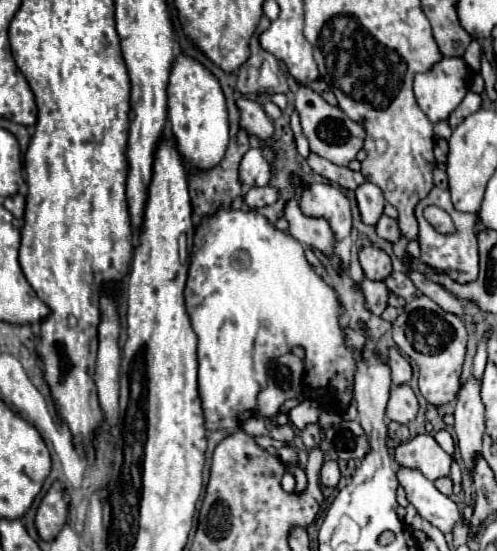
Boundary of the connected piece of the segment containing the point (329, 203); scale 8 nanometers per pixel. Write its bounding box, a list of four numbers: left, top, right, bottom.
[301,184,351,240]

